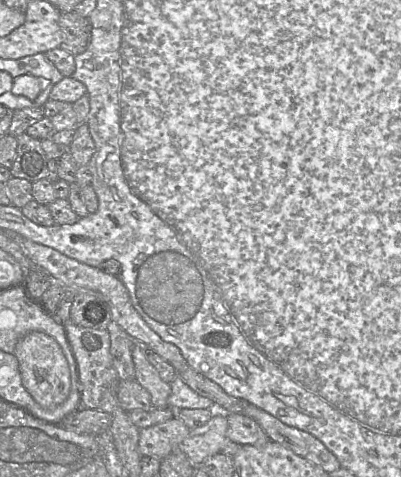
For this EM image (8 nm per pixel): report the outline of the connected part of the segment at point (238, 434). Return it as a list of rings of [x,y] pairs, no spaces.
[[[226,413],[227,438],[241,445],[262,446],[271,441],[266,432],[252,418],[241,413]]]

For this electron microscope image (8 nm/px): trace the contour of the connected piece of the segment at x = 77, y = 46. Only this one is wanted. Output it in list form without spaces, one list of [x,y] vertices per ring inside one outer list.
[[[61,12],[59,27],[64,34],[60,48],[73,56],[85,52],[91,41],[91,24],[88,18],[76,13]]]

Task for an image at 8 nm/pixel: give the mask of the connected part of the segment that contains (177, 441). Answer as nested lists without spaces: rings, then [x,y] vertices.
[[[178,416],[140,429],[139,451],[142,456],[153,456],[162,460],[178,449],[190,430]]]

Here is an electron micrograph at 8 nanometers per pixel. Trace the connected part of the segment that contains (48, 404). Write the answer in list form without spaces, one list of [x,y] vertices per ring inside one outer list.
[[[30,332],[17,342],[13,354],[18,360],[23,386],[42,408],[54,409],[67,399],[71,388],[70,370],[54,338],[43,332]]]

